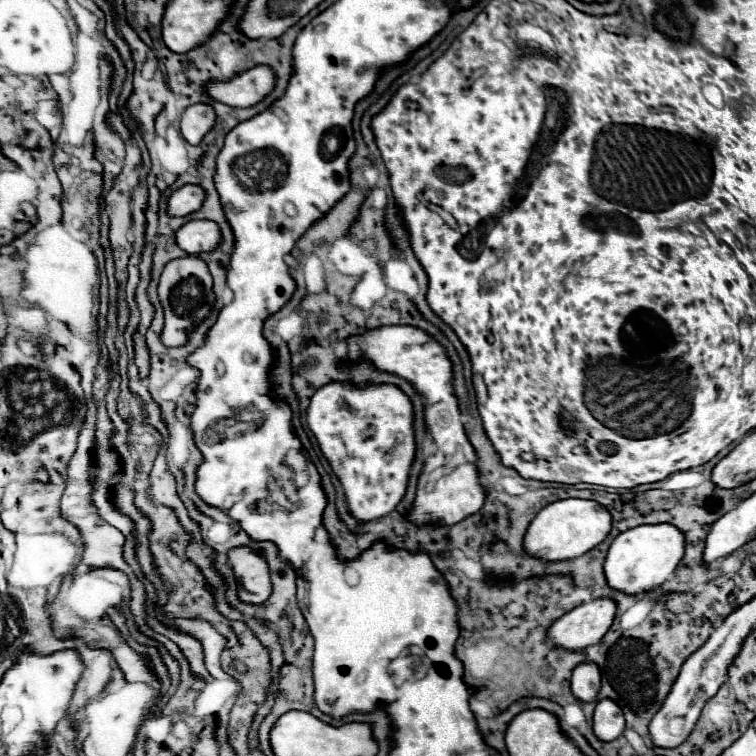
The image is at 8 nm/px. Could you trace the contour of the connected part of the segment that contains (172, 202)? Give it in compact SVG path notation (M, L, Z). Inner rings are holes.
M183 185L177 191L173 191L167 199L167 215L169 217L183 217L189 215L193 211L197 211L201 207L203 201L203 193L201 189L197 189L195 185Z

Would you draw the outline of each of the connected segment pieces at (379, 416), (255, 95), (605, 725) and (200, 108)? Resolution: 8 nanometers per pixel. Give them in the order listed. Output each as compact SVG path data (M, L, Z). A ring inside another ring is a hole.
M329 383L321 387L307 407L307 427L313 433L321 455L331 465L333 475L339 479L345 491L347 511L361 523L385 517L391 513L397 503L403 499L409 469L415 455L413 441L413 407L411 401L393 385L367 385L363 389L355 389L343 383Z
M257 65L229 81L209 79L203 85L207 97L225 103L229 107L251 107L261 101L273 89L273 69Z
M599 701L593 711L593 733L601 741L617 739L625 729L625 721L621 717L621 707L613 705L613 701Z
M191 105L181 115L181 135L187 143L197 145L203 135L213 127L213 109L209 105Z

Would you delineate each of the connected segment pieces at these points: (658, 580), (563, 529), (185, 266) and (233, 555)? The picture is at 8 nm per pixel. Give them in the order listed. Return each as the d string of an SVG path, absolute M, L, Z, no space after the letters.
M665 523L639 525L635 529L617 535L615 541L611 543L603 563L605 581L611 589L623 591L625 595L639 595L653 591L673 575L683 553L685 553L685 537L681 537L681 533L673 529L673 525Z
M563 499L555 501L547 507L543 507L535 519L529 523L525 537L523 537L523 547L527 555L537 557L541 561L571 561L593 547L597 547L607 535L609 535L609 513L601 509L595 501L585 501L585 499Z
M187 255L181 259L173 259L163 267L163 273L159 277L157 295L163 307L165 325L161 331L161 343L167 347L179 347L187 341L187 333L199 325L207 315L209 309L215 303L215 295L211 291L211 275L207 265L197 255Z
M247 547L231 549L227 557L233 575L241 585L237 591L239 601L249 605L265 603L269 597L269 567L265 565L265 559Z

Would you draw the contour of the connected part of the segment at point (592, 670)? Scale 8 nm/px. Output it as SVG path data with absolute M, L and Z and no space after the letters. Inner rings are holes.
M577 665L571 677L571 693L577 701L589 703L597 699L597 689L601 687L601 675L597 665Z

